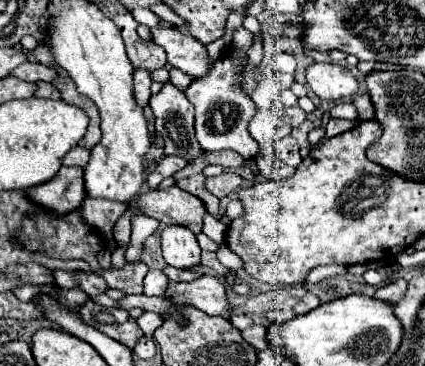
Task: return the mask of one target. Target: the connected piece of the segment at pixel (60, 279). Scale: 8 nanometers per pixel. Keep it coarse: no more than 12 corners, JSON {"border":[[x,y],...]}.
{"border":[[53,271],[53,279],[63,289],[77,287],[67,271]]}

